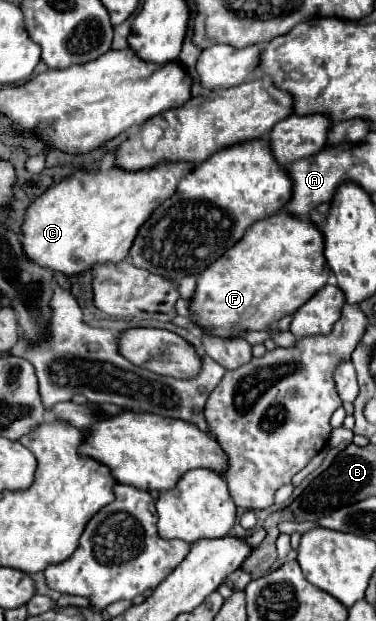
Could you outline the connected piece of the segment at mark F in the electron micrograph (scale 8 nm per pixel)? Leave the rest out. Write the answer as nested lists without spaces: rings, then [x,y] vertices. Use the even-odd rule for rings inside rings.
[[[281,210],[279,214],[247,228],[247,234],[231,250],[201,272],[195,294],[189,302],[189,310],[195,314],[195,324],[201,326],[203,334],[217,338],[239,338],[249,330],[267,330],[273,326],[273,322],[293,314],[317,290],[321,290],[323,284],[327,284],[329,274],[331,270],[323,256],[323,236],[317,226],[309,220],[293,218]]]

